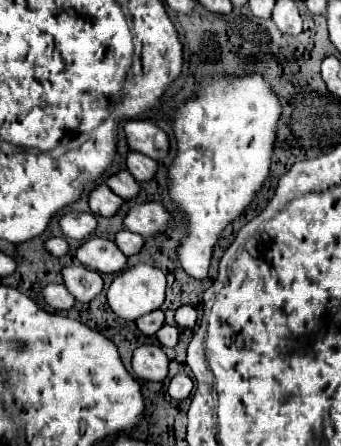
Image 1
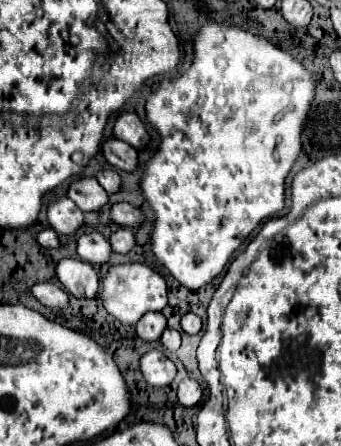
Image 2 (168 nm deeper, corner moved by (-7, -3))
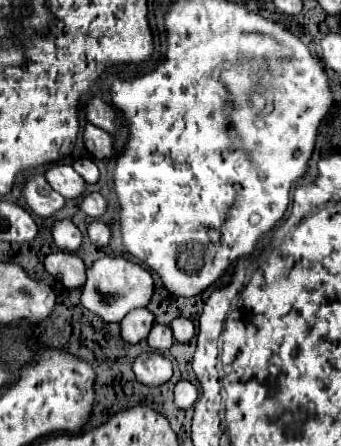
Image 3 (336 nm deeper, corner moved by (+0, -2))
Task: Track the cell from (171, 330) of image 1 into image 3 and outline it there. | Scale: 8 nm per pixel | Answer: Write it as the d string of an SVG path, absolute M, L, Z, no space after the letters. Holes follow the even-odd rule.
M155 324L147 336L147 342L153 350L157 352L167 352L173 344L173 332L169 326L161 326L161 324Z

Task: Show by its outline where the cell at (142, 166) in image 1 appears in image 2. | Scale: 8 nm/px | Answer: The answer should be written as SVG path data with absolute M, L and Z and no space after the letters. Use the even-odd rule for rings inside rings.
M110 139L108 143L104 143L102 151L108 163L122 171L134 171L138 167L138 151L120 139Z

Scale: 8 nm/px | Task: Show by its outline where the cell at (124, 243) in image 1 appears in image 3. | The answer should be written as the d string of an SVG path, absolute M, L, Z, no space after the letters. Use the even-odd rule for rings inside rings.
M93 220L93 222L89 222L89 226L87 226L87 236L89 236L89 240L91 240L95 246L103 248L103 246L107 246L109 240L111 240L111 230L109 230L103 222Z

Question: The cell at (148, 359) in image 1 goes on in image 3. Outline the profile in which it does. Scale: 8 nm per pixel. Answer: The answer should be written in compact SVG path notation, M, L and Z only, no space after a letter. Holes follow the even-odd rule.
M145 352L145 354L139 354L135 358L133 372L141 384L161 386L161 384L169 382L169 378L173 374L173 366L171 366L171 360L165 358L163 354Z

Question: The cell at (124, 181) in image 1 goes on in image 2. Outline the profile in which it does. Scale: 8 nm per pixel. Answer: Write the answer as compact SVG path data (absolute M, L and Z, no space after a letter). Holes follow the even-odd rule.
M106 169L106 171L98 171L96 173L96 179L100 181L100 185L112 195L112 193L118 193L120 191L120 187L122 187L122 179L120 179L120 175L116 173L116 171L110 171L110 169Z

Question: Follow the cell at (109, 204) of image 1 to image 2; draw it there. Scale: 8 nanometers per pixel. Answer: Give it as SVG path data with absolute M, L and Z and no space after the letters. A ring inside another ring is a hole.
M94 177L72 183L68 197L82 211L100 211L108 203L108 193L102 189L102 185Z

